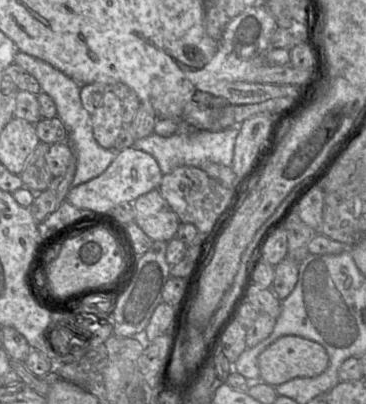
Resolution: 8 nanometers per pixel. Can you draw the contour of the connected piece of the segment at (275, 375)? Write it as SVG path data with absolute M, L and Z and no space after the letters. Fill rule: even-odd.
M294 335L280 337L258 356L260 378L273 387L297 377L316 377L328 365L322 345Z

